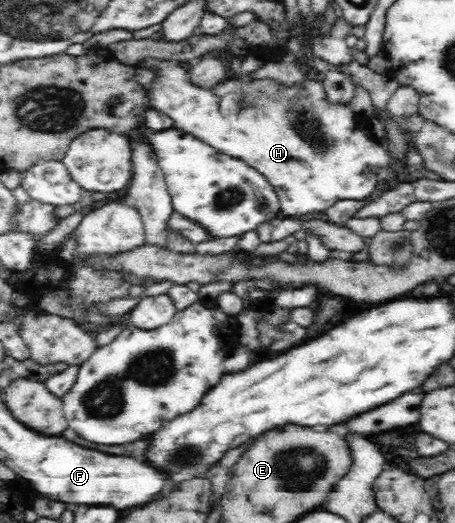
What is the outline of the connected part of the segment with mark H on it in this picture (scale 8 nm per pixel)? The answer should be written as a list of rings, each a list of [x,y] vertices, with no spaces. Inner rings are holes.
[[[143,57],[136,65],[153,72],[153,80],[146,85],[149,105],[154,110],[169,116],[175,128],[181,128],[205,144],[239,158],[249,167],[257,170],[274,188],[280,202],[280,212],[286,216],[305,216],[307,213],[316,217],[338,200],[367,200],[373,192],[385,189],[395,190],[406,183],[419,180],[417,174],[428,170],[422,152],[417,144],[412,145],[409,155],[411,178],[402,180],[400,170],[391,161],[391,152],[381,144],[367,137],[366,131],[358,126],[358,118],[349,105],[329,105],[325,101],[322,79],[318,76],[308,77],[301,86],[286,86],[277,80],[235,79],[229,78],[213,92],[201,92],[187,78],[187,70],[178,62],[157,57]]]

